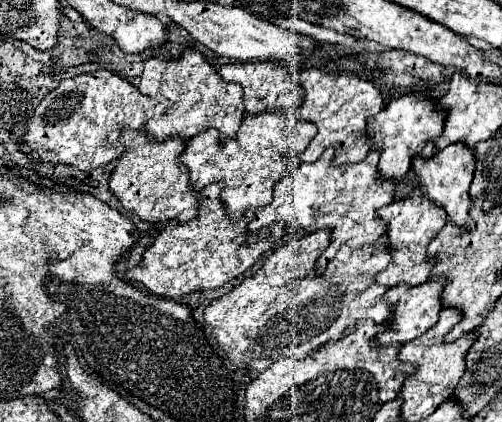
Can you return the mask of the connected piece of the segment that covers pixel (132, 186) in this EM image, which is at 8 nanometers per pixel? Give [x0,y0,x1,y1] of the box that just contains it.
[109,128,199,222]

